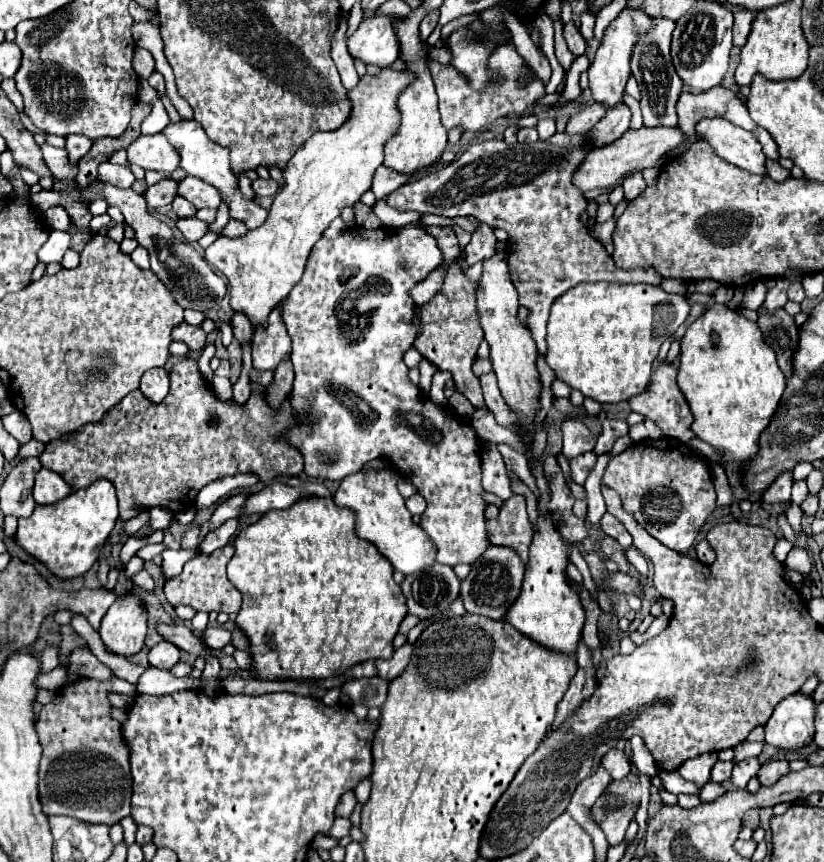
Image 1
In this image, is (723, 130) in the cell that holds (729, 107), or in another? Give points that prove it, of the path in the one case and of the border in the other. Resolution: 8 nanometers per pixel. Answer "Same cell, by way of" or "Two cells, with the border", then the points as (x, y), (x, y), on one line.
Two cells, with the border (697, 133), (696, 127), (700, 120), (717, 117), (729, 120), (732, 124), (736, 124), (736, 126), (751, 132), (762, 145), (767, 158)

